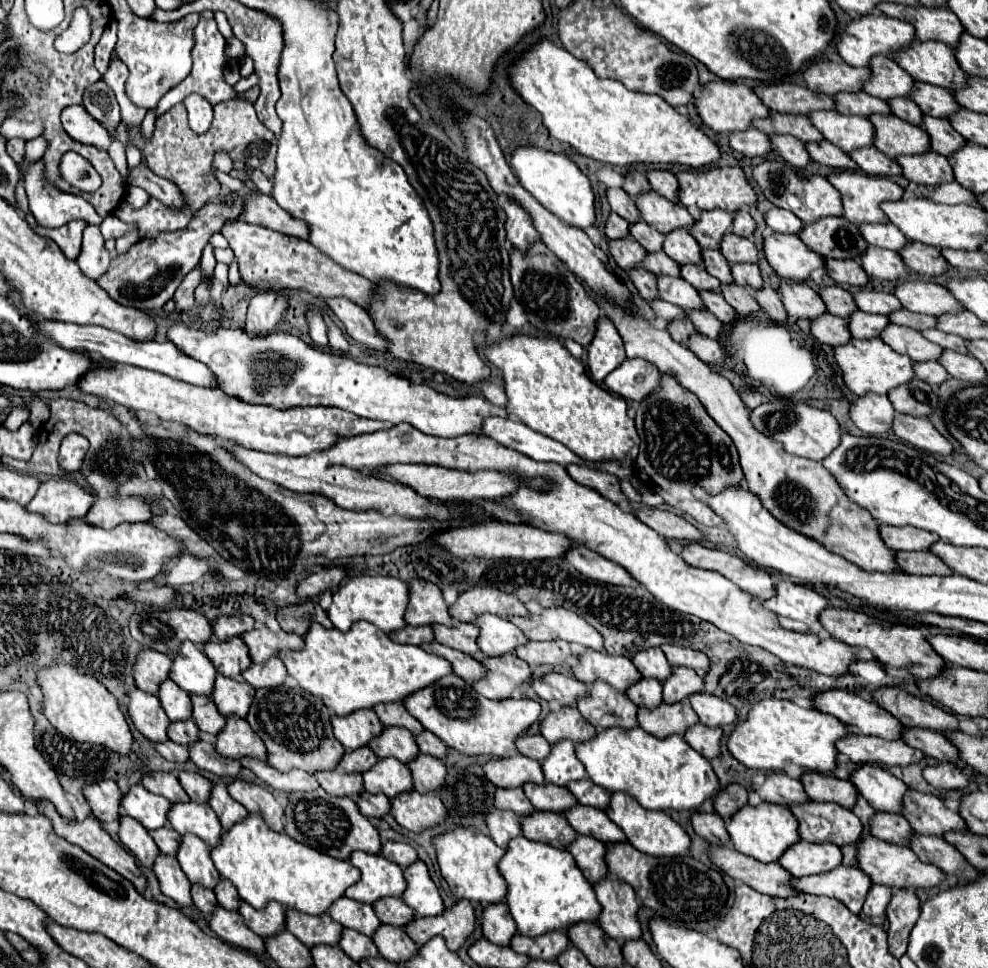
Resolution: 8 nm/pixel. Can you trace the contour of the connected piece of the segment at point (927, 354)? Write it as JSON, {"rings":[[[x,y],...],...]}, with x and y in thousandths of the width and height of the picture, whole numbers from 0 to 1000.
{"rings":[[[901,335],[901,337],[897,337],[897,341],[893,341],[891,349],[903,362],[921,368],[925,374],[949,372],[949,368],[953,366],[953,360],[949,355],[937,351],[931,343],[927,343],[923,339],[915,339],[915,337]]]}

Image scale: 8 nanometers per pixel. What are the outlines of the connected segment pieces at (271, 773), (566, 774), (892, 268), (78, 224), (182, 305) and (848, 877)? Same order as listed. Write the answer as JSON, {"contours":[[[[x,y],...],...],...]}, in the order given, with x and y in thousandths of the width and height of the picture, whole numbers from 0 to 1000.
{"contours":[[[[243,783],[245,793],[255,795],[263,806],[267,806],[271,812],[287,818],[296,816],[318,816],[322,814],[322,808],[318,800],[310,795],[291,795],[291,798],[281,798],[277,795],[271,787],[261,785],[261,783]]],[[[577,764],[559,769],[557,779],[549,787],[549,798],[553,800],[553,808],[565,812],[573,812],[579,806],[593,804],[593,795],[583,783],[581,769]]],[[[877,256],[877,262],[870,262],[870,273],[881,287],[891,289],[915,289],[919,285],[917,275],[909,260],[893,256]]],[[[28,219],[24,225],[26,225],[26,229],[28,229],[40,244],[55,248],[55,250],[61,254],[61,258],[67,262],[67,267],[71,267],[71,269],[77,269],[77,267],[79,267],[79,262],[81,262],[81,252],[83,252],[83,238],[87,236],[87,229],[85,229],[85,227],[73,227],[73,229],[69,229],[67,233],[63,233],[63,236],[59,236],[59,238],[43,238],[43,236],[34,229],[34,223],[32,223],[30,219]]],[[[202,273],[184,289],[184,293],[180,295],[178,304],[176,304],[176,312],[178,312],[178,320],[192,320],[198,312],[196,312],[196,300],[204,289],[204,277]]],[[[846,895],[836,903],[800,907],[802,917],[816,924],[834,924],[850,930],[858,940],[870,944],[874,928],[881,919],[883,909],[870,899],[860,895]]]]}

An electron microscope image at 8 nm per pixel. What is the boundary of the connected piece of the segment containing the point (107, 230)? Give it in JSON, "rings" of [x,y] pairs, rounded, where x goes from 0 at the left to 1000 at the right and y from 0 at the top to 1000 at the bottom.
{"rings":[[[109,223],[103,231],[101,231],[101,238],[103,238],[103,244],[109,248],[109,246],[121,246],[134,238],[139,238],[138,231],[129,231],[128,229],[121,229],[117,223]]]}

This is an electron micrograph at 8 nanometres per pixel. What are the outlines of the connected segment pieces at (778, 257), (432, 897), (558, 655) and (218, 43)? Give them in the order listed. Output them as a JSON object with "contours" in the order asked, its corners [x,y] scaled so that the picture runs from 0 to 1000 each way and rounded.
{"contours":[[[[779,242],[771,250],[773,264],[785,283],[791,287],[814,291],[820,287],[820,281],[834,275],[834,269],[824,262],[812,248],[804,242]]],[[[421,888],[415,895],[411,895],[409,907],[411,907],[411,919],[407,924],[407,930],[415,938],[419,938],[419,942],[423,946],[447,944],[447,940],[449,940],[447,928],[427,888]]],[[[569,661],[532,663],[532,667],[524,667],[520,676],[530,684],[534,684],[536,688],[547,688],[547,686],[563,688],[563,686],[571,686],[579,678],[575,663],[569,663]]],[[[202,19],[200,27],[198,27],[196,39],[198,39],[198,45],[196,45],[196,50],[194,50],[194,60],[196,60],[194,76],[192,76],[184,87],[180,87],[178,91],[174,91],[174,93],[160,105],[160,112],[162,112],[160,118],[164,118],[168,112],[174,112],[174,110],[180,107],[180,105],[186,105],[186,101],[193,96],[199,96],[206,99],[216,110],[221,107],[221,105],[239,101],[235,89],[231,89],[231,87],[227,85],[227,79],[225,79],[227,66],[229,66],[229,60],[227,60],[229,41],[227,41],[227,37],[221,33],[219,23],[217,23],[217,21],[206,21],[206,19]]]]}

